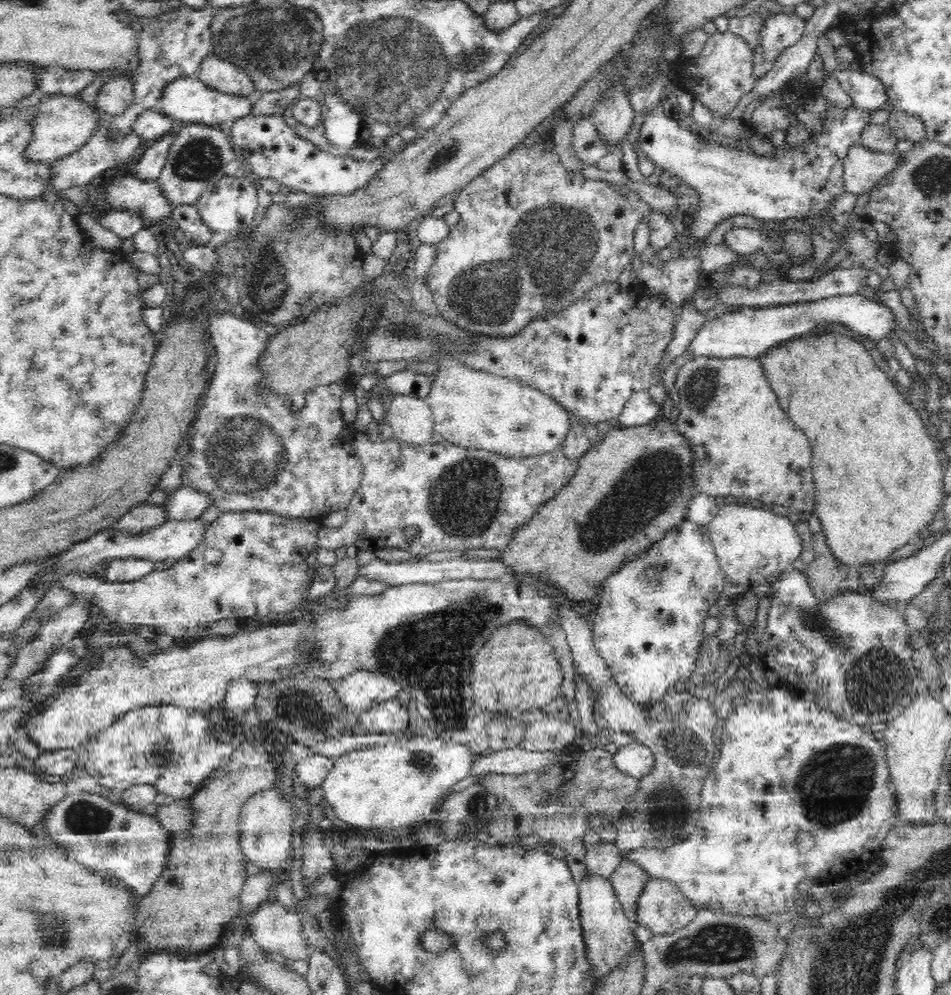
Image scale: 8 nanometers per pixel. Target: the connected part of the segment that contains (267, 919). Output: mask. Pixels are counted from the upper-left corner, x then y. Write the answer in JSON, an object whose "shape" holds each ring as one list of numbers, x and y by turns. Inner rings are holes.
{"shape":[[264,902,247,916,249,933,264,951,279,953,290,960,309,960,312,950,302,932,300,914,278,902]]}

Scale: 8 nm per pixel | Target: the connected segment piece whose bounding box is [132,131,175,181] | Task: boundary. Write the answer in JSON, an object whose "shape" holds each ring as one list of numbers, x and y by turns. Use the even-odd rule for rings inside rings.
{"shape":[[174,131,167,132,147,147,141,159,132,167,134,175,142,180,156,181,166,164,174,137]]}

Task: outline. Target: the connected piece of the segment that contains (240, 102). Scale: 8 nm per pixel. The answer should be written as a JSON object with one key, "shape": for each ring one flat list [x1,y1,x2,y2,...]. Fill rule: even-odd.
{"shape":[[186,77,172,81,166,88,163,88,163,95,156,107,178,122,219,126,226,120,238,120,238,118,250,115,252,107,262,95,263,93,258,90,252,90,252,94,248,94,248,96,228,94,211,89,197,77]]}

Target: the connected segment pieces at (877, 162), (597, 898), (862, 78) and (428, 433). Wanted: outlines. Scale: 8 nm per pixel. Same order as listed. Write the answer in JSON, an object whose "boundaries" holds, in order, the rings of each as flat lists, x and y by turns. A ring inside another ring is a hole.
{"boundaries":[[[861,143,852,144,848,148,847,156,843,164,842,186,843,190,850,194,864,194,866,190,872,190,872,187,882,181,887,174,895,171,903,163,903,153,896,151,894,153,883,153,866,148]],[[586,872,586,876,582,876,579,882,579,901,587,955,589,962,593,964,593,974,605,977,614,968,618,968,626,954,634,952,634,935,630,920,624,914,623,904,609,878]],[[836,66,832,76,851,97,854,107,877,110,888,101,884,85,869,72,850,71,849,68]],[[396,394,390,400,385,423,392,428,392,436,398,440,415,445,426,444,432,438,434,430,433,413,427,401,410,394]]]}

